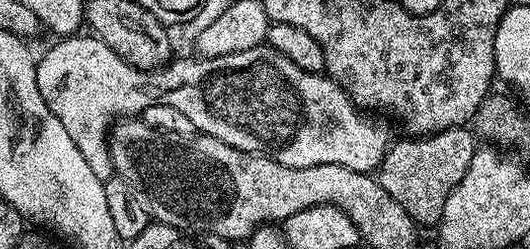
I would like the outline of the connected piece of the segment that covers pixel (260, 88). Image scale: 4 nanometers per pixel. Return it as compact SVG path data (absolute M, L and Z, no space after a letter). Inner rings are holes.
M95 36L81 37L62 37L60 40L54 41L57 43L45 55L42 56L41 54L36 59L38 86L48 108L59 118L63 127L67 128L68 135L71 136L71 139L75 142L75 147L79 148L84 159L87 160L88 167L95 172L95 175L103 183L107 179L114 177L113 161L109 155L109 131L113 129L118 120L129 120L134 116L140 116L144 110L151 108L151 104L171 104L171 108L179 108L179 112L183 112L183 116L187 116L187 120L191 120L196 133L206 134L215 140L223 140L223 144L231 144L231 148L239 148L248 154L263 154L266 158L274 158L279 164L287 164L291 168L307 168L315 164L343 164L343 168L351 168L355 172L363 172L364 174L373 174L380 167L383 156L391 145L388 128L383 123L376 122L373 119L376 117L366 116L358 107L354 106L353 101L349 99L349 93L334 78L329 77L324 72L319 74L303 72L303 68L299 68L299 64L287 60L287 56L283 56L281 52L275 52L275 48L271 48L268 44L247 48L247 52L231 52L231 56L215 56L214 58L200 56L180 58L180 56L177 56L170 61L168 66L160 66L157 70L140 70L131 64L127 64L127 60L115 56L115 52L111 52L111 48L107 48L107 44L103 44L103 40L99 40Z

